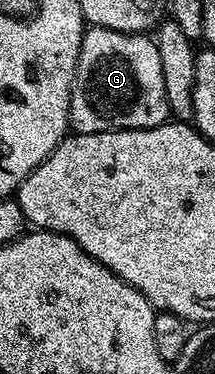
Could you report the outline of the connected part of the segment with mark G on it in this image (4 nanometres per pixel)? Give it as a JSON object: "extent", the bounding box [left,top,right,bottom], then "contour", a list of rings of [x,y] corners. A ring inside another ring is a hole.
{"extent":[68,27,169,134],"contour":[[[89,27],[82,38],[82,46],[78,54],[78,66],[76,67],[76,80],[72,84],[72,97],[70,98],[70,114],[68,123],[73,133],[98,134],[99,132],[115,132],[127,128],[153,128],[165,123],[169,119],[168,99],[166,98],[166,82],[162,82],[162,58],[158,58],[158,46],[151,35],[139,32],[119,32],[109,28]]]}

